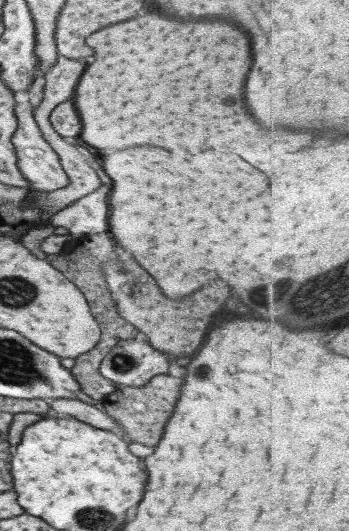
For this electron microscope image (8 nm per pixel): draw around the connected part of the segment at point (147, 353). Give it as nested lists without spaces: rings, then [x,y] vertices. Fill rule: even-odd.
[[[121,340],[104,354],[98,373],[117,386],[143,386],[156,375],[167,373],[169,357],[147,342]]]

